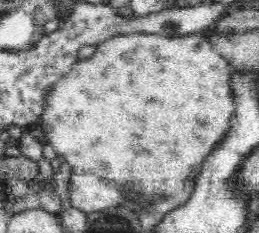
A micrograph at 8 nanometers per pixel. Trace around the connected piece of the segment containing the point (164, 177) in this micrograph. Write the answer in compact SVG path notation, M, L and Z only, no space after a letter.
M144 32L115 36L98 44L98 51L94 57L80 61L80 63L73 63L69 70L60 76L62 79L54 85L54 89L48 93L48 101L46 101L46 94L43 95L42 125L44 125L46 137L48 137L51 147L54 147L54 151L58 151L60 155L66 157L72 173L84 172L96 175L128 188L142 190L148 195L174 192L186 185L188 177L196 175L196 169L200 169L200 161L204 161L204 157L208 157L208 149L212 149L212 145L216 146L224 138L225 131L229 128L230 119L233 117L233 95L229 89L228 65L229 61L221 57L220 53L217 53L210 46L209 41L199 33L180 37L163 37Z

